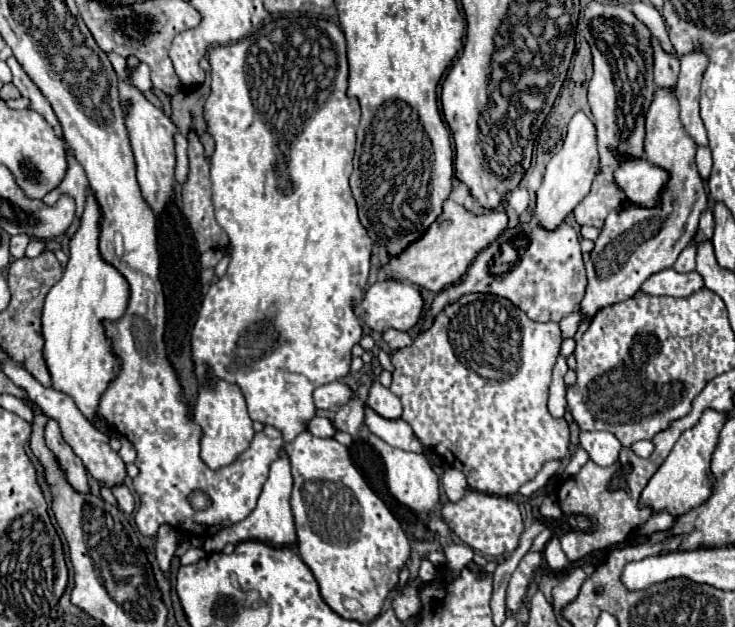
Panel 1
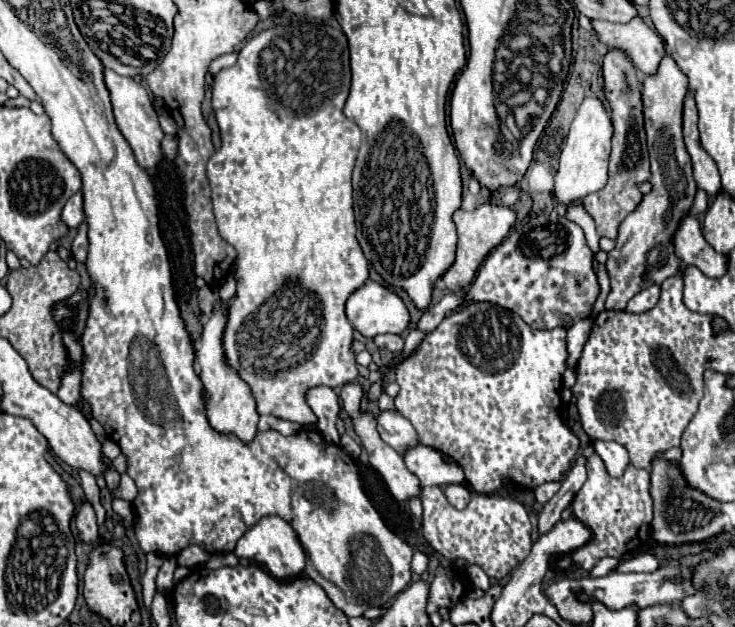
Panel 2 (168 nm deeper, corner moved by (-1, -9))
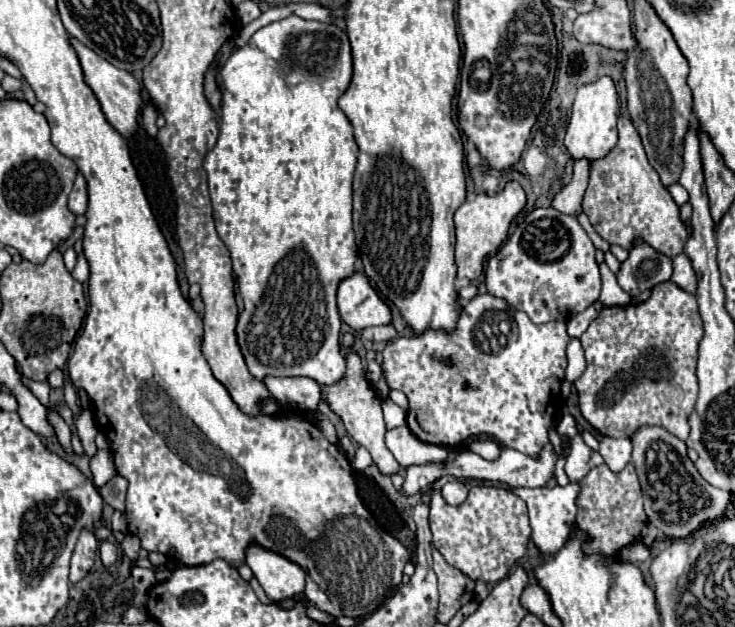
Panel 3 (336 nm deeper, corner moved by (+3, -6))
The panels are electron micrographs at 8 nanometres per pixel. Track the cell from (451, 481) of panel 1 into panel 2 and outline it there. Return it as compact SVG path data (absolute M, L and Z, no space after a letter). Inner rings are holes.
M449 484L449 486L445 486L445 496L459 510L465 508L469 504L469 498L471 498L469 490L463 484Z

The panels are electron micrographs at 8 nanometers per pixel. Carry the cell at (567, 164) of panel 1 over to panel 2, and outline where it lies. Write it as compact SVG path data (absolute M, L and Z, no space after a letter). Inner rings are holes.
M585 98L579 106L571 130L565 138L565 146L559 158L559 172L555 176L553 196L557 202L569 206L577 200L583 200L589 192L597 192L607 184L607 164L611 154L611 138L615 134L613 120L605 110L603 100Z

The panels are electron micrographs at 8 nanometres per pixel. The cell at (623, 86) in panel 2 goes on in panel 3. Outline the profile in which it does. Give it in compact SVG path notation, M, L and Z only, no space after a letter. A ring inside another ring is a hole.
M621 115L617 121L619 143L603 159L593 163L589 173L589 187L583 199L583 213L589 217L595 231L607 241L625 249L631 247L635 237L643 237L651 247L669 255L671 259L683 253L685 241L689 241L687 225L679 217L679 205L661 185L657 171L649 165L641 145L641 137L631 119Z

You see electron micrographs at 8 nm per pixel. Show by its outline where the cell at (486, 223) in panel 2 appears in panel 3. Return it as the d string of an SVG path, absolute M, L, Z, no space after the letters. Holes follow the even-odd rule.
M511 181L503 191L497 195L477 195L473 201L465 201L453 215L455 231L457 231L457 245L455 245L455 263L457 263L457 277L467 277L475 281L483 273L485 259L495 253L501 243L509 235L509 225L513 217L525 207L525 191L519 183Z

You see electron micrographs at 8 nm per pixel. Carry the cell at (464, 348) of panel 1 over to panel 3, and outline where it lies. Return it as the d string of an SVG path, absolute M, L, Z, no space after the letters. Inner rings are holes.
M489 293L473 297L463 305L457 329L453 333L421 333L417 337L399 337L383 349L383 371L391 389L401 389L407 395L407 427L425 443L457 447L463 439L487 435L497 439L501 449L517 449L531 457L549 443L549 429L555 427L555 411L559 401L559 387L565 375L567 357L565 347L569 335L565 321L535 325L525 313L511 311L511 307ZM505 315L507 319L501 319ZM445 357L453 365L445 365Z

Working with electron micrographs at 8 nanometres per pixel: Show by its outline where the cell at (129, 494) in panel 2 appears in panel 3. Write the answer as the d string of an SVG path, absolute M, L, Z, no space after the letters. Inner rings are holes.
M115 475L111 481L107 481L99 489L105 503L109 503L113 509L125 511L125 497L127 497L127 479L121 475Z

